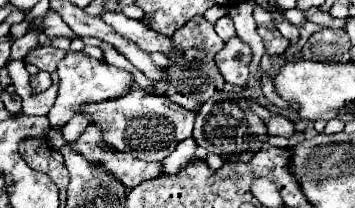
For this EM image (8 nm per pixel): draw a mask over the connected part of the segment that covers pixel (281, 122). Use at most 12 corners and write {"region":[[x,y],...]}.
{"region":[[252,101],[252,111],[268,127],[268,135],[292,137],[296,127],[290,119],[268,111]]}

